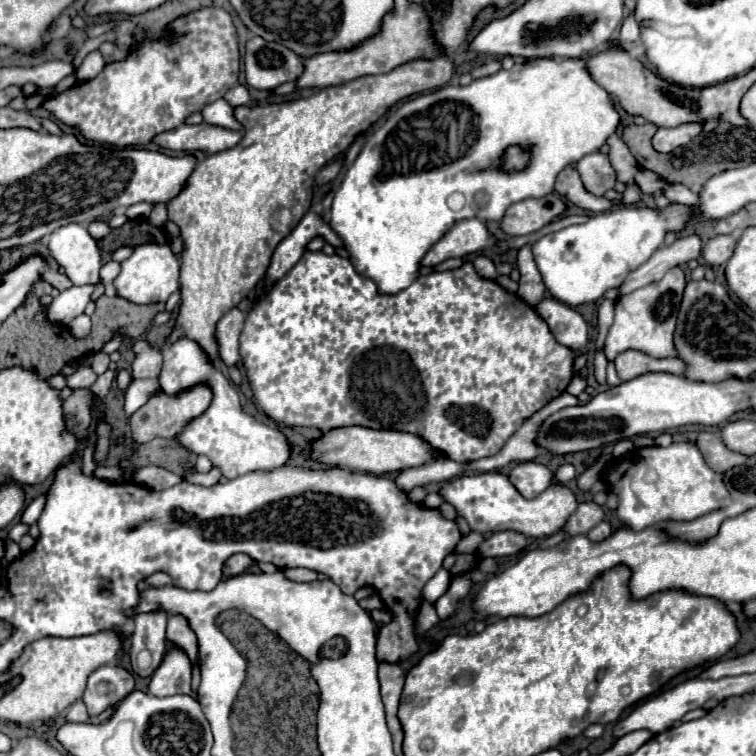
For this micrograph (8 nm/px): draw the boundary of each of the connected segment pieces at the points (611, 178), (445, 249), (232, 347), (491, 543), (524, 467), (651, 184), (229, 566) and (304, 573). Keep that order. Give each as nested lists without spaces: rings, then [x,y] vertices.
[[[592,152],[584,156],[578,164],[578,174],[582,178],[584,188],[594,196],[604,196],[616,184],[616,170],[610,164],[608,154]]]
[[[468,218],[456,222],[422,258],[422,266],[436,266],[446,258],[462,258],[482,248],[492,248],[494,240],[490,238],[486,224],[478,218]]]
[[[232,308],[226,316],[222,316],[216,326],[220,358],[226,366],[236,366],[242,360],[240,356],[242,328],[244,328],[244,312],[240,312],[238,308]]]
[[[500,530],[496,534],[492,534],[480,548],[478,548],[478,556],[492,556],[492,558],[502,558],[502,556],[512,556],[518,554],[520,550],[524,550],[528,542],[528,536],[522,532],[514,532],[514,530]]]
[[[522,462],[514,466],[510,480],[524,498],[534,498],[554,484],[554,472],[538,462]]]
[[[638,170],[638,174],[636,174],[636,184],[640,186],[640,190],[644,192],[644,194],[654,194],[654,192],[658,192],[658,190],[666,190],[668,188],[668,184],[662,180],[662,178],[658,178],[654,172],[648,172],[648,170]]]
[[[236,554],[236,556],[230,556],[226,562],[224,562],[224,576],[236,576],[236,574],[242,574],[246,568],[250,568],[254,564],[254,560],[246,554]]]
[[[288,568],[288,570],[284,570],[284,574],[294,582],[312,582],[318,578],[318,572],[308,570],[308,568]]]

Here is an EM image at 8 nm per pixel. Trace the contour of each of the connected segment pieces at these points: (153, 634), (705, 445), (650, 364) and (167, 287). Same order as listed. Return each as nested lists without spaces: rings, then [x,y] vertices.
[[[164,612],[138,614],[134,618],[130,664],[132,670],[142,678],[150,678],[160,666],[160,660],[166,656],[166,622],[168,616]]]
[[[700,432],[696,438],[696,444],[708,458],[710,468],[716,472],[726,472],[728,468],[740,466],[744,464],[744,460],[748,460],[744,454],[732,452],[730,448],[726,448],[726,444],[720,440],[720,434],[716,432]]]
[[[626,350],[614,360],[616,372],[620,380],[632,380],[642,376],[644,372],[670,372],[670,374],[684,374],[684,360],[680,358],[652,358],[638,350]]]
[[[144,244],[136,246],[134,254],[122,262],[122,270],[114,280],[118,296],[134,302],[134,304],[152,304],[166,302],[170,294],[180,288],[180,256],[172,252],[168,244]]]

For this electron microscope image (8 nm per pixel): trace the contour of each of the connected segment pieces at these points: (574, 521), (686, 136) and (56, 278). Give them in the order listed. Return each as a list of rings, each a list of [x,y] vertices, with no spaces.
[[[594,500],[590,502],[582,502],[578,506],[578,510],[570,516],[568,524],[566,524],[566,534],[568,536],[578,536],[578,534],[586,534],[590,528],[594,528],[596,524],[600,524],[600,520],[604,520],[606,510],[604,506],[596,504]]]
[[[682,124],[676,128],[658,128],[654,138],[652,138],[652,146],[656,148],[656,152],[668,154],[684,144],[688,144],[694,136],[700,134],[700,124]]]
[[[48,268],[46,272],[42,272],[42,280],[50,282],[50,284],[52,284],[54,288],[58,288],[58,290],[68,290],[68,288],[72,288],[72,280],[68,280],[68,276],[64,276],[62,272],[52,270],[52,268]]]

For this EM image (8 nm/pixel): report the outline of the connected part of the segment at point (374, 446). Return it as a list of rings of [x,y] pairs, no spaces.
[[[348,426],[348,428],[332,428],[324,432],[320,438],[314,438],[310,442],[308,456],[328,466],[340,466],[340,468],[360,470],[368,474],[386,474],[386,472],[404,470],[408,466],[422,466],[428,460],[436,458],[436,452],[420,436],[414,436],[414,434],[406,434],[398,430],[374,430],[374,428]]]

